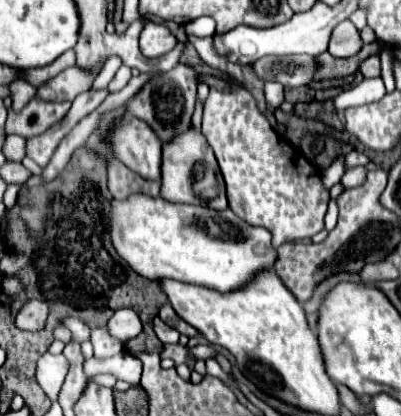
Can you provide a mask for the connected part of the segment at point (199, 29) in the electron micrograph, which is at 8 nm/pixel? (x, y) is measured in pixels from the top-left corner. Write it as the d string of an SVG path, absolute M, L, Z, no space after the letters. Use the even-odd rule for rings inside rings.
M199 17L191 23L185 25L187 35L195 35L195 37L207 37L215 33L215 21L211 17Z

